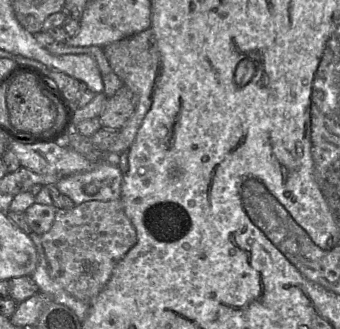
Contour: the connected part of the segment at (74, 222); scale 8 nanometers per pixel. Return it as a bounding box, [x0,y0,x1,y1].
[40,199,136,304]

